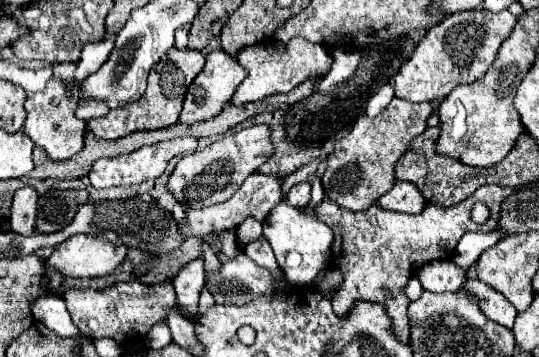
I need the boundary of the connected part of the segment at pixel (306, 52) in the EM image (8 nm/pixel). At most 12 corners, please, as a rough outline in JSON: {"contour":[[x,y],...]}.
{"contour":[[323,44],[243,48],[247,70],[231,102],[243,106],[323,78],[333,62]]}

